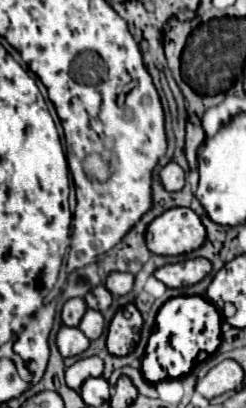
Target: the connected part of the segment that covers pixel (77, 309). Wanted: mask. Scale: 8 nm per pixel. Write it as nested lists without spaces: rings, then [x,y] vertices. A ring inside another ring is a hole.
[[[80,297],[68,299],[64,303],[64,307],[62,307],[62,321],[64,321],[64,325],[78,327],[82,317],[84,317],[84,313],[86,313],[86,309],[88,309],[88,305],[86,305],[84,299],[80,299]]]

